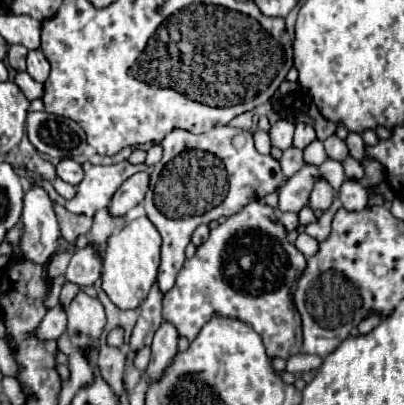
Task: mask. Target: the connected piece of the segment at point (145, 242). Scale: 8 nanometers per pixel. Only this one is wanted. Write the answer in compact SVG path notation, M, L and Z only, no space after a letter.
M139 217L107 237L101 271L103 291L119 309L137 309L139 303L147 297L151 285L157 279L159 249L161 249L161 235L147 217Z

